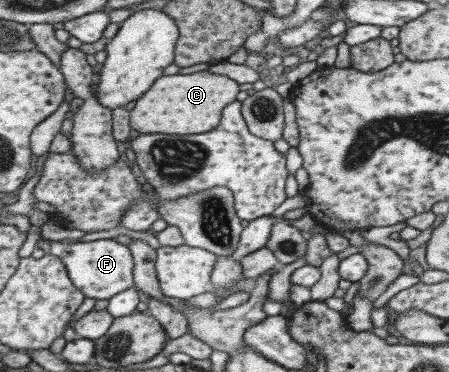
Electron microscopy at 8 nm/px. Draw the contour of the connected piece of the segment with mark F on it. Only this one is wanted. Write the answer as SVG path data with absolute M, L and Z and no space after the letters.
M108 238L87 242L48 240L49 253L60 259L65 266L70 282L91 299L109 299L116 293L133 286L131 252L126 245Z

